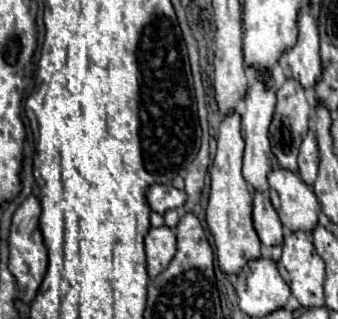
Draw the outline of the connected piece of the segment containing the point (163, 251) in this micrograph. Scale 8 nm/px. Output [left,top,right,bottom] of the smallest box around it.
[145,225,175,279]

